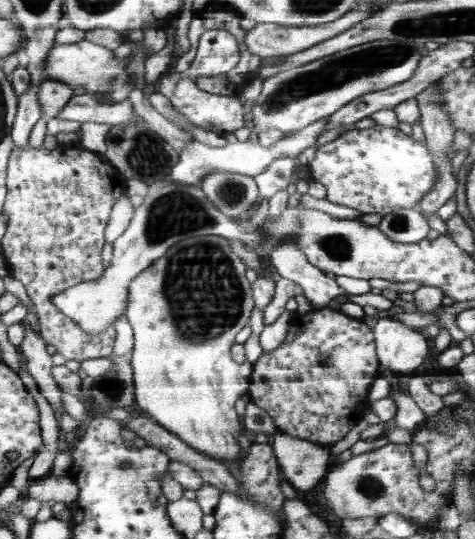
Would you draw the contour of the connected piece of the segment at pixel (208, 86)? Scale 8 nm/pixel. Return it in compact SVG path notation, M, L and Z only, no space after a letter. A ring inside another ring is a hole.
M230 17L226 19L230 21L230 27L217 27L221 30L229 31L235 36L239 43L239 63L235 69L224 74L216 76L200 76L196 78L198 85L205 93L213 95L235 95L254 79L258 73L258 69L262 66L263 59L259 56L252 55L247 50L244 31L238 27L240 17Z

